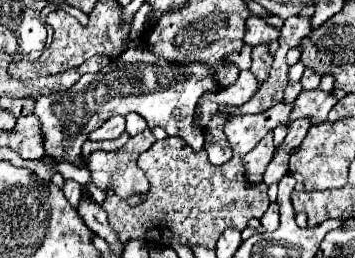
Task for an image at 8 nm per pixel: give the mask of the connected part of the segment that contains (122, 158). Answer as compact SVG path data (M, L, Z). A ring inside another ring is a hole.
M145 130L135 137L131 137L126 145L114 152L97 151L89 154L87 158L87 168L91 172L91 182L97 188L107 188L107 184L113 186L115 194L119 198L123 198L129 206L137 206L145 200L147 192L149 192L149 180L145 176L145 172L141 168L137 168L137 158L141 152L145 152L147 148L151 148L151 144L155 142L155 138L151 136L149 130Z

